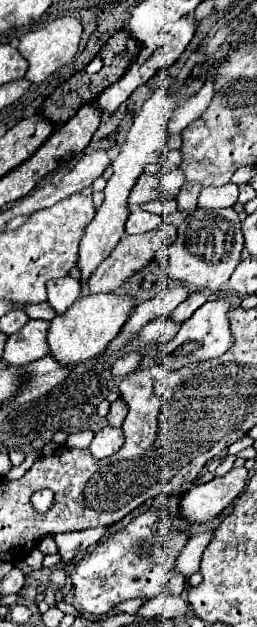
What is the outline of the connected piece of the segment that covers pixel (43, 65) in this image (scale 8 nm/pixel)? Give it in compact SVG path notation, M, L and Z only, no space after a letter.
M64 16L64 18L56 18L52 22L48 22L44 28L40 30L32 30L28 34L24 34L20 38L20 54L28 60L30 68L26 72L26 80L40 84L44 82L52 72L56 72L58 68L66 66L72 62L74 54L78 52L78 44L80 44L80 36L82 36L82 24L76 18Z

